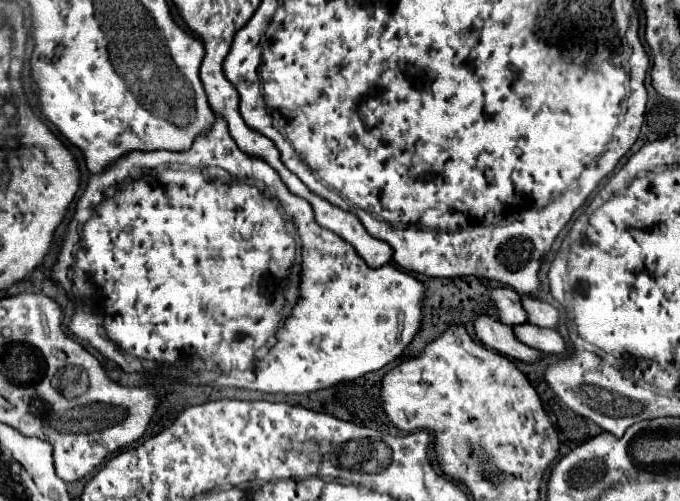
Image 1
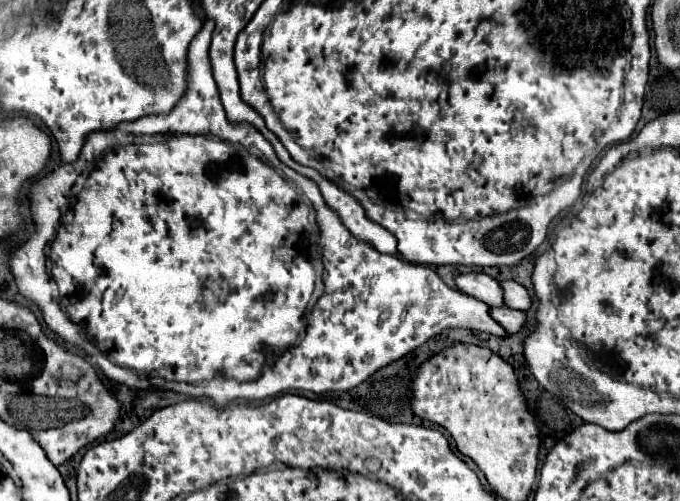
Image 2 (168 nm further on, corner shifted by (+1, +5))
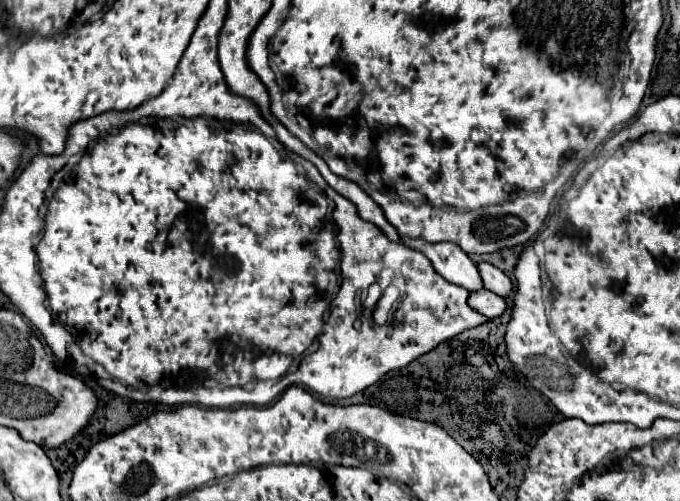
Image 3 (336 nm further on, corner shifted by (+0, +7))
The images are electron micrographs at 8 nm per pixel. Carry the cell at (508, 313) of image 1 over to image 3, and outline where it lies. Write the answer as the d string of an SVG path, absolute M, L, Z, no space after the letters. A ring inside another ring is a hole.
M400 237L400 241L420 253L424 253L432 267L446 279L468 291L482 289L482 279L478 275L476 263L456 245L456 243L428 243L424 239Z

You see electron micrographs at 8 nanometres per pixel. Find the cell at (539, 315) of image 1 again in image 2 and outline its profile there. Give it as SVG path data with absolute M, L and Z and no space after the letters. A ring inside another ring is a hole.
M501 281L501 287L503 287L503 297L507 307L519 309L519 311L527 311L531 307L533 303L531 295L523 285L519 285L517 281Z

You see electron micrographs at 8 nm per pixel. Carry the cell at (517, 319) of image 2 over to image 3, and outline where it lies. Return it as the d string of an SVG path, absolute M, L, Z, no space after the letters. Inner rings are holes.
M478 289L476 293L470 293L468 305L472 309L476 309L478 313L482 313L484 317L488 317L488 319L500 317L506 309L506 301L500 295L488 291L488 289Z

